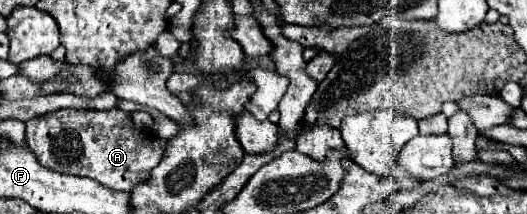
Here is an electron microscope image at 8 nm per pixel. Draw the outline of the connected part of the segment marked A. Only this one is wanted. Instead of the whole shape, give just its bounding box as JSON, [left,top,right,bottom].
[26,109,162,191]

